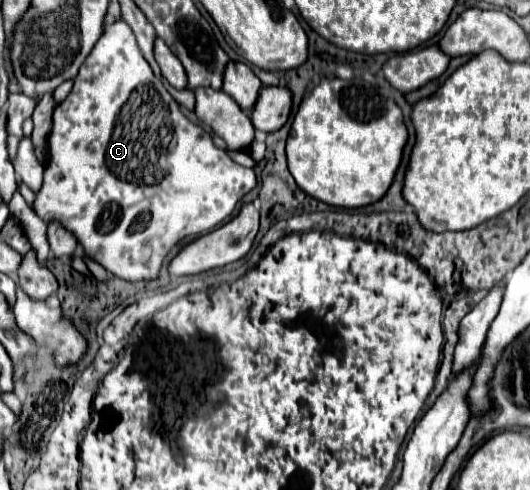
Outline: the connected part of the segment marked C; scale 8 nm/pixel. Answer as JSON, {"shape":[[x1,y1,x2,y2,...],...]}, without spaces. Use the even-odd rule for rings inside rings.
{"shape":[[117,20,115,24,111,24,109,28,105,28,103,36,99,38,99,44,95,44,91,56,87,56,87,60,83,62,83,68,79,68,79,74,75,78,73,90,69,92,69,96,55,108,53,112,53,130,49,134,49,162,45,168,45,178,43,178,43,186,37,192,35,198,35,212,39,218,43,218,45,222,49,220,59,220,65,228,69,228,71,232,75,232,79,244,85,248,87,256,91,256,93,260,97,260,107,272,123,278,123,280,149,280,149,278,157,278,157,272,161,266,167,264,169,256,187,240,187,238,195,238,201,234,207,234,211,230,215,230,219,224,227,222,237,204,241,202,241,198,255,186,255,174,251,168,239,166,235,164,225,150,217,148,215,142,211,140,211,136,197,124,189,122,181,112,179,112,179,104,171,98,171,94,163,88,161,80,153,74,151,66,147,64,147,60,143,58,143,54,139,52,139,46,135,44,135,34,131,32,131,28,127,28,127,24,123,20],[149,250,149,258,143,258,143,252]]}

